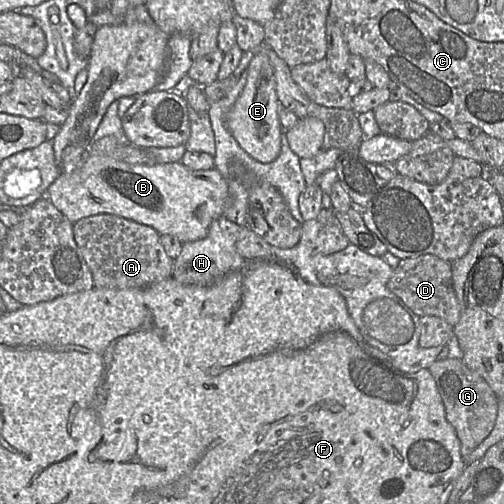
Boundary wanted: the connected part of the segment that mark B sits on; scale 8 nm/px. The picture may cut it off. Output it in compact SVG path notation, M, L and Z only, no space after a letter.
M87 156L71 173L61 173L49 186L46 197L73 224L97 214L113 214L149 226L160 235L168 234L182 243L203 239L211 223L223 216L230 194L225 178L214 167L191 170L179 162L161 164L128 164L106 156Z

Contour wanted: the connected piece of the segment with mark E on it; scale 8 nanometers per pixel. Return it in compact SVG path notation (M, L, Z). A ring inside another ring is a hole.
M258 53L251 60L246 85L226 115L226 126L241 148L262 163L274 161L282 148L283 129L279 119L281 109L276 92L275 74L266 53Z

